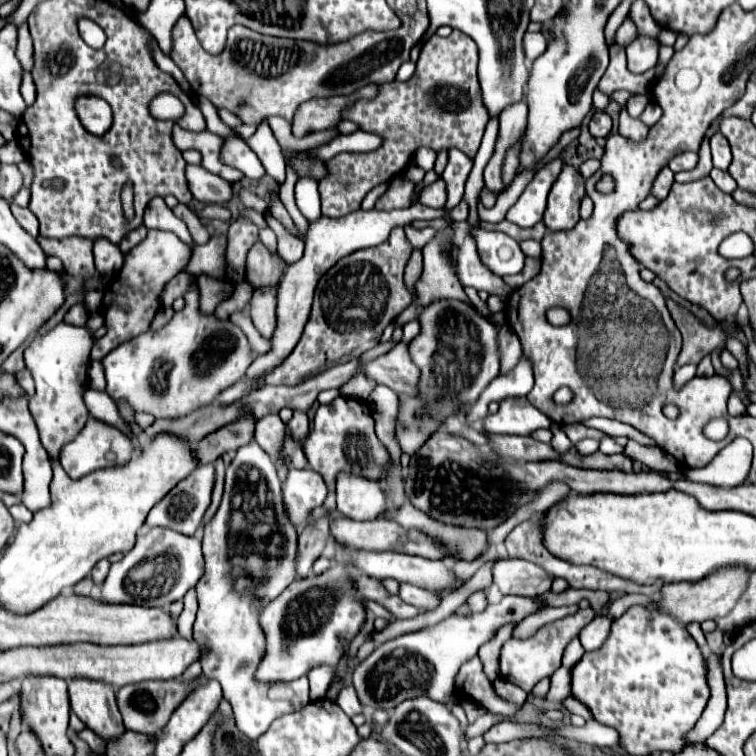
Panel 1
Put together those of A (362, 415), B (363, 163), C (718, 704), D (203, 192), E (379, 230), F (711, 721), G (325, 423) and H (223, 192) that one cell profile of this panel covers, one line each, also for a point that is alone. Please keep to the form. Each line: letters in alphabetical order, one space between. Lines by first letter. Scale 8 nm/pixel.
A G
B
C F
D H
E

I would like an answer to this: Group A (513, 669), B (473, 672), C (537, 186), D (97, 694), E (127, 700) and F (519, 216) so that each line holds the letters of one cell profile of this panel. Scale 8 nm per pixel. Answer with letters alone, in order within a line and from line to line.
A
B
C F
D
E

